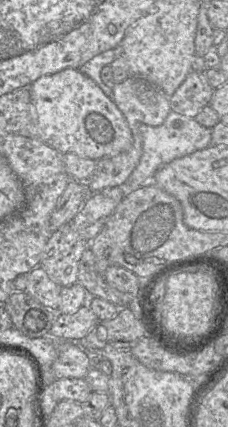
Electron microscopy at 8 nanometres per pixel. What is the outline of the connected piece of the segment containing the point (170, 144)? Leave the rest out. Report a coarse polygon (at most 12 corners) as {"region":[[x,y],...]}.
{"region":[[172,110],[140,124],[142,155],[123,197],[164,165],[212,145],[212,129]]}

